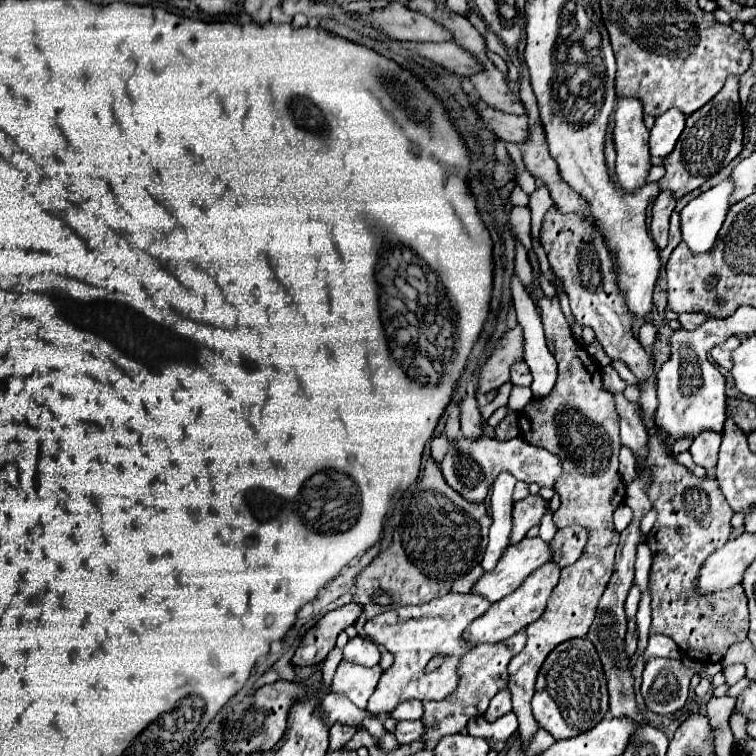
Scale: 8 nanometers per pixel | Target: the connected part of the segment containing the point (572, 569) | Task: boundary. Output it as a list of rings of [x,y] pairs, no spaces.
[[[537,280],[535,288],[543,312],[541,318],[547,346],[559,364],[559,378],[549,396],[531,400],[525,406],[519,416],[519,430],[525,442],[557,454],[563,462],[563,474],[555,482],[555,492],[561,496],[561,506],[553,512],[557,528],[581,524],[589,530],[589,540],[581,558],[575,564],[563,568],[559,584],[553,588],[541,620],[535,620],[527,628],[525,648],[509,662],[509,692],[513,696],[513,712],[519,720],[518,731],[525,744],[531,742],[539,729],[537,720],[533,720],[531,698],[543,660],[559,642],[583,638],[595,618],[599,598],[613,574],[613,560],[619,544],[619,532],[613,526],[613,512],[625,500],[625,484],[617,472],[621,444],[615,398],[601,386],[601,370],[597,364],[593,364],[595,360],[573,338],[569,322],[561,312],[559,298],[545,298]]]

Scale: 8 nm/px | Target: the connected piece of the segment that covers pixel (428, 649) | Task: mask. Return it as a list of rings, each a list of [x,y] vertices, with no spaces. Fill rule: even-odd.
[[[449,592],[447,596],[431,600],[429,604],[405,606],[405,608],[383,612],[371,618],[365,624],[367,636],[373,642],[383,644],[395,656],[395,662],[389,670],[383,672],[373,696],[369,698],[367,710],[373,714],[389,712],[405,700],[415,700],[415,698],[421,702],[441,700],[453,694],[453,690],[457,690],[457,684],[459,684],[457,664],[461,662],[461,656],[465,656],[465,652],[475,648],[475,644],[469,644],[463,638],[463,632],[467,630],[467,624],[477,620],[489,606],[491,606],[489,600],[473,592],[467,592],[467,594]],[[435,654],[445,654],[447,658],[437,670],[427,672],[425,666]]]

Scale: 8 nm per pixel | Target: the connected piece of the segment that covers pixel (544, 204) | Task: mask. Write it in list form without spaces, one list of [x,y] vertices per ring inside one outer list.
[[[537,180],[537,189],[529,197],[531,211],[531,233],[534,240],[540,243],[540,229],[542,221],[547,210],[552,206],[553,201],[548,189]]]

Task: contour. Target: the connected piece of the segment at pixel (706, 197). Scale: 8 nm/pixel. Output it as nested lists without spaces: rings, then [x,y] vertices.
[[[727,178],[689,200],[681,210],[681,236],[693,252],[707,252],[717,240],[721,224],[731,208],[733,180]]]

